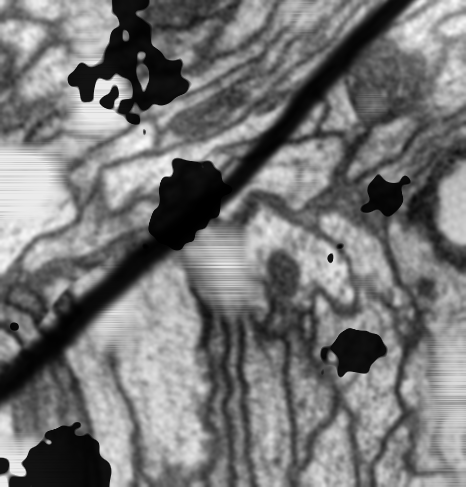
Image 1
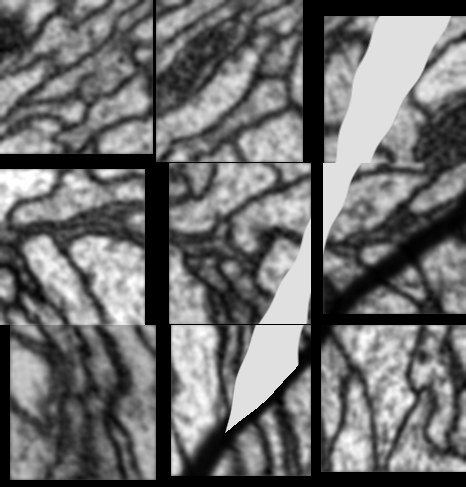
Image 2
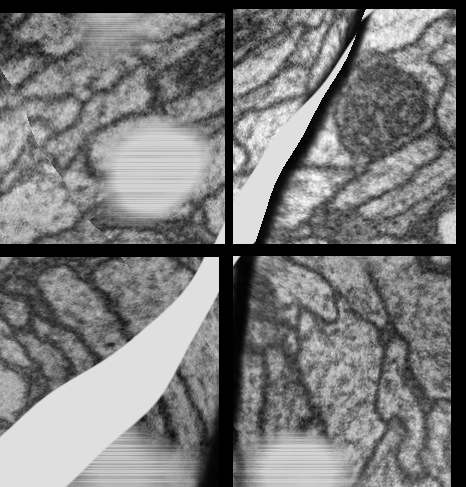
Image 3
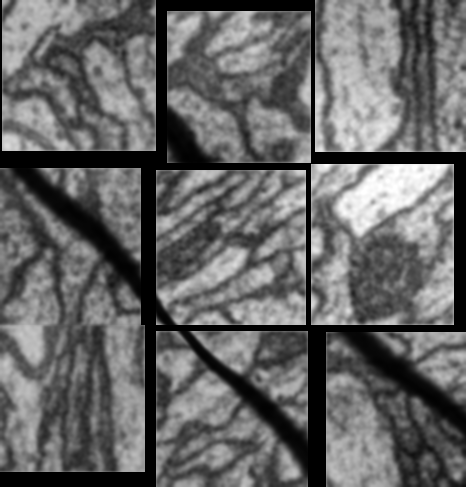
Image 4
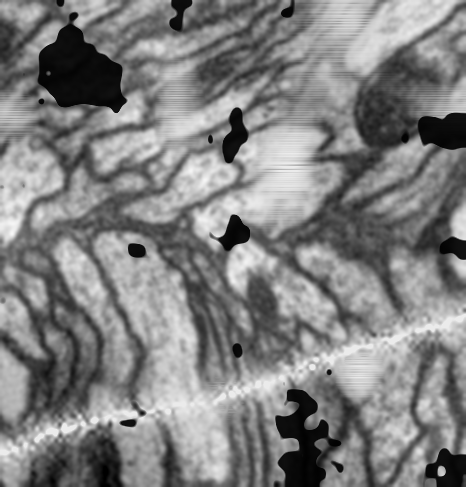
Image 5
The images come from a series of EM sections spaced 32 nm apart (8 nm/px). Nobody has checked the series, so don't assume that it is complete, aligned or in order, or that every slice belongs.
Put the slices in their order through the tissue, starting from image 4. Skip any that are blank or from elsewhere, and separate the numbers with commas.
4, 1, 5, 3, 2

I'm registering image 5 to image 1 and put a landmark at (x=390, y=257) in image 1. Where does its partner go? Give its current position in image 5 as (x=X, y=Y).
(x=390, y=294)

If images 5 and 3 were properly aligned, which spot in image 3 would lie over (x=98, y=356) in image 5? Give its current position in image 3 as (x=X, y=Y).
(x=163, y=418)

